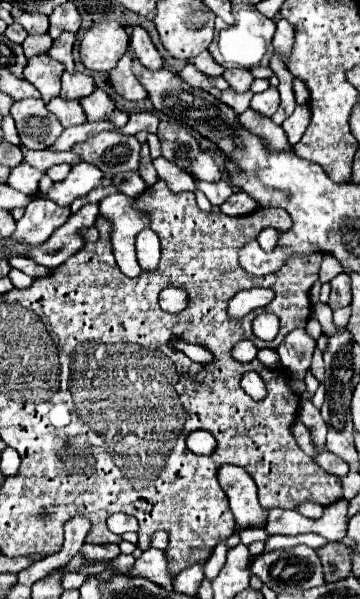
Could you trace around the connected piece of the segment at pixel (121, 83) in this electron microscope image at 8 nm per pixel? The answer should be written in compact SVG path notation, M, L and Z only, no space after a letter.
M125 52L121 56L121 60L117 62L117 66L109 72L111 76L111 84L117 90L117 94L121 94L125 100L145 100L147 92L145 88L139 84L139 80L135 78L133 70L131 70L131 56L129 52Z

